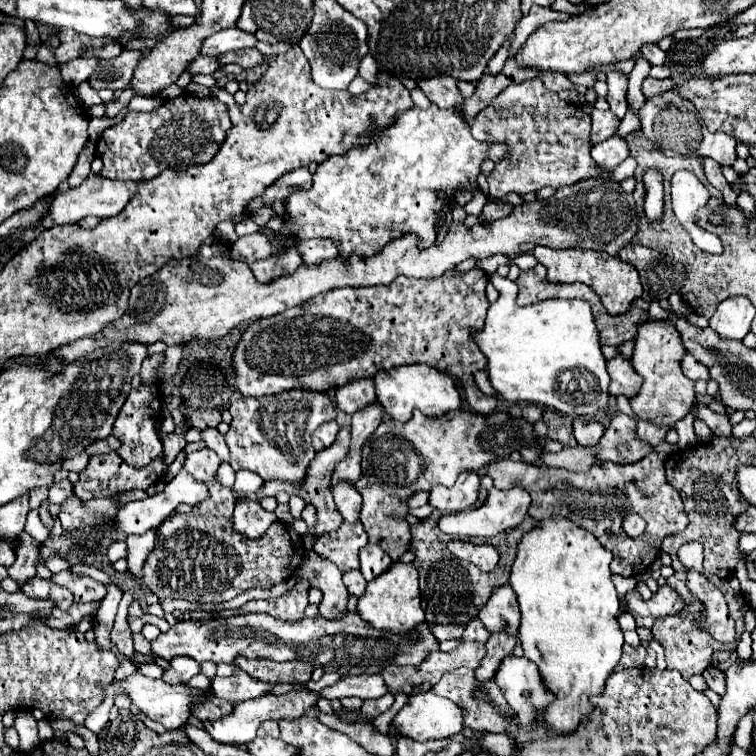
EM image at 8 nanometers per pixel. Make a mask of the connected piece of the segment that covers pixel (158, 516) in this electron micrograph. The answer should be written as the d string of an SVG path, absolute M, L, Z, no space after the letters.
M181 469L160 494L150 496L150 498L144 498L144 500L136 500L136 502L124 504L124 506L118 510L118 516L116 516L116 532L124 534L124 536L144 534L146 530L160 526L160 522L164 522L164 520L176 510L179 504L186 503L195 506L208 496L209 491L206 484L196 480L190 473L186 472L186 470Z

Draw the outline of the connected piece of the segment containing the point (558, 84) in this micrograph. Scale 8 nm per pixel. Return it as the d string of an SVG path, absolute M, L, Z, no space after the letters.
M540 74L540 78L542 78L542 82L544 82L550 90L554 90L554 92L576 88L576 84L572 84L572 82L570 82L566 76L562 76L562 74Z

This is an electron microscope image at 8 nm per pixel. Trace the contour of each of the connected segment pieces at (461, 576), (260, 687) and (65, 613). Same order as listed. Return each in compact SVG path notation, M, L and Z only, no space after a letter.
M434 512L428 520L422 520L410 528L412 540L410 550L414 552L414 568L420 574L420 594L422 594L422 608L426 614L428 624L462 624L466 626L470 620L478 616L482 606L488 602L494 588L504 586L508 582L510 564L516 556L516 546L524 532L532 530L538 522L534 518L526 518L516 530L508 530L498 536L498 548L500 548L500 562L492 572L482 572L474 564L454 558L446 548L446 534L438 530L436 522L438 516L444 512Z
M236 668L236 674L228 676L228 678L214 678L212 682L212 690L218 698L228 700L228 702L242 702L242 700L250 700L250 698L258 698L262 694L284 694L294 690L294 684L277 683L271 685L266 682L248 678L248 674L244 674L244 670Z
M74 602L68 610L60 610L60 616L50 616L46 618L48 626L54 626L54 628L68 628L68 626L76 626L80 622L82 616L86 614L96 614L98 610L98 602L90 602L90 604L80 604L80 602Z

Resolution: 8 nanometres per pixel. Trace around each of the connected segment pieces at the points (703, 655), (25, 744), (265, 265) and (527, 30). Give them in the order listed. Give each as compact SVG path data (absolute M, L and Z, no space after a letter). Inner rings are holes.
M676 572L672 574L668 580L666 580L668 586L674 586L678 590L678 594L688 602L688 606L676 614L676 616L664 616L664 618L658 618L654 620L654 626L652 626L652 634L654 638L662 644L664 648L664 654L666 654L666 664L668 664L668 670L678 670L682 674L682 678L688 680L690 676L694 674L702 674L704 668L710 666L710 656L718 650L732 650L732 646L728 644L720 644L716 642L712 636L708 636L706 630L702 630L700 626L696 626L696 620L700 618L700 602L692 604L692 592L686 588L686 572ZM690 634L692 638L696 640L690 640Z
M20 710L18 712L18 718L16 718L16 724L14 724L18 736L20 736L20 748L18 752L32 752L32 748L36 748L40 744L40 738L38 738L38 724L36 724L36 718L32 716L30 710Z
M292 246L283 253L270 256L268 260L254 262L250 268L252 268L252 272L254 272L254 276L256 276L258 282L268 284L268 282L272 282L272 280L276 280L280 276L286 276L286 274L296 272L298 266L300 266L300 254Z
M532 6L532 10L530 10L526 16L522 16L522 18L518 20L518 24L516 24L516 30L514 30L512 38L510 38L510 40L512 40L510 52L516 54L516 50L520 50L520 46L528 40L528 36L530 36L534 30L538 30L542 24L552 22L552 20L568 20L568 18L570 18L570 14L566 14L566 12L556 12L556 10L552 10L552 8Z

